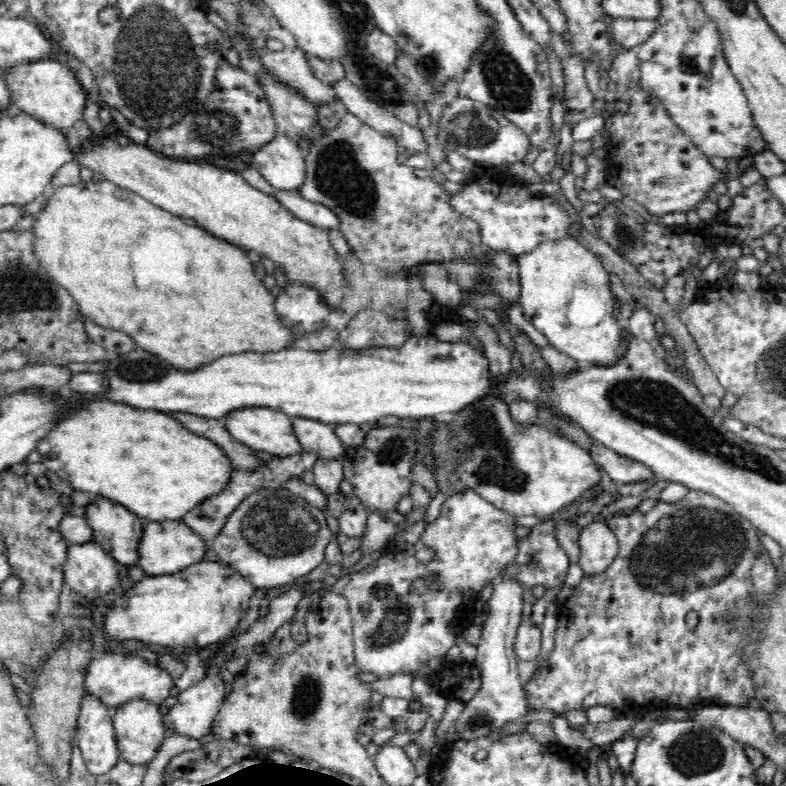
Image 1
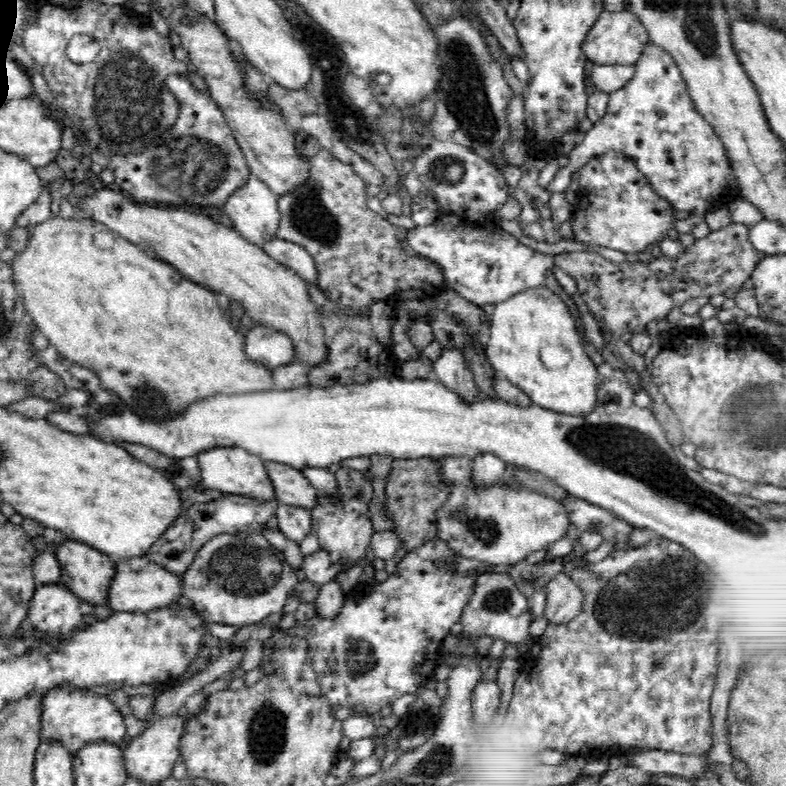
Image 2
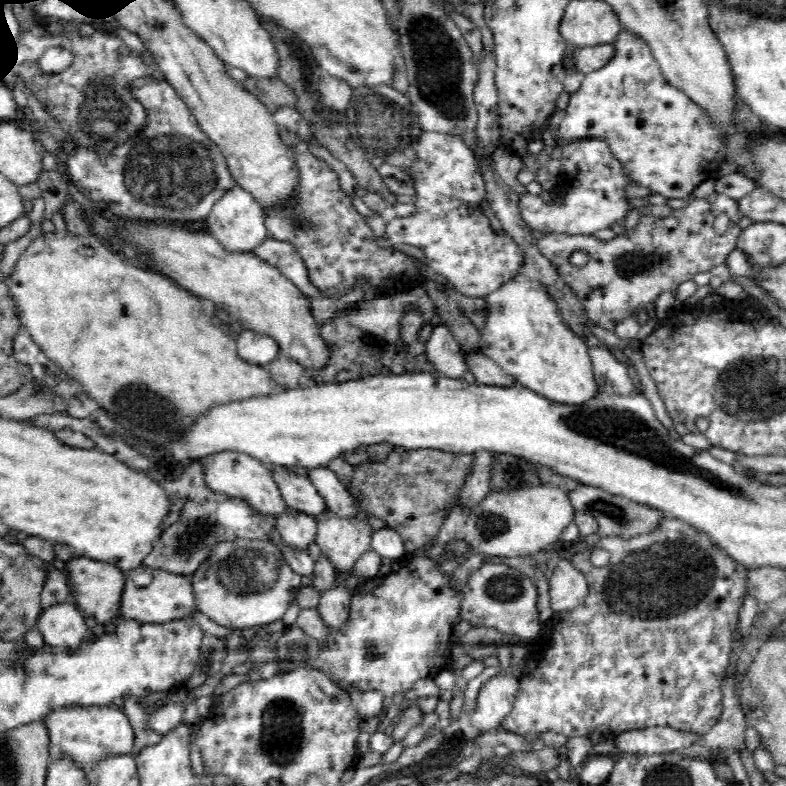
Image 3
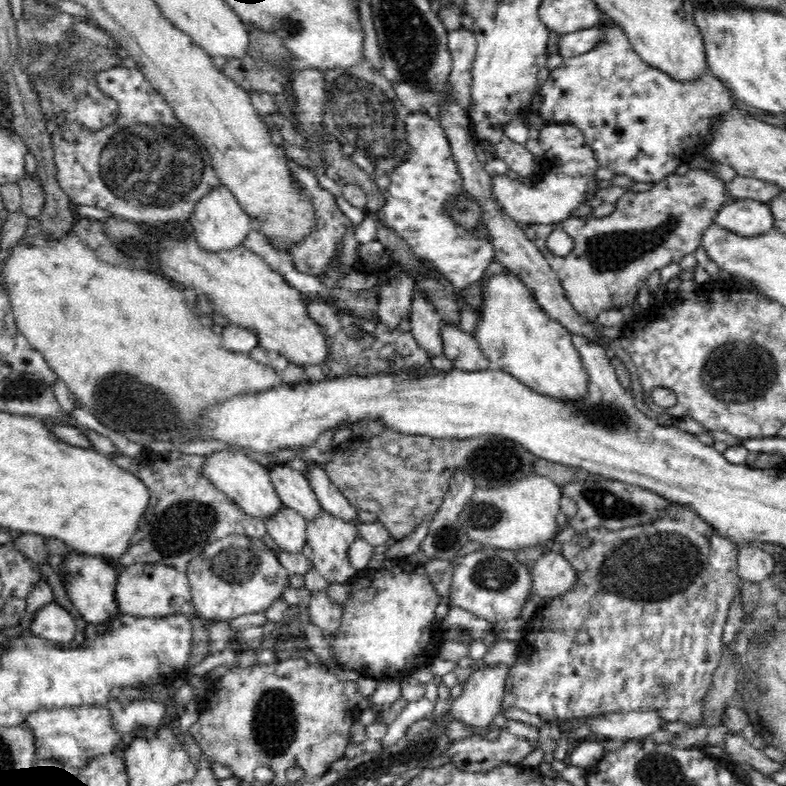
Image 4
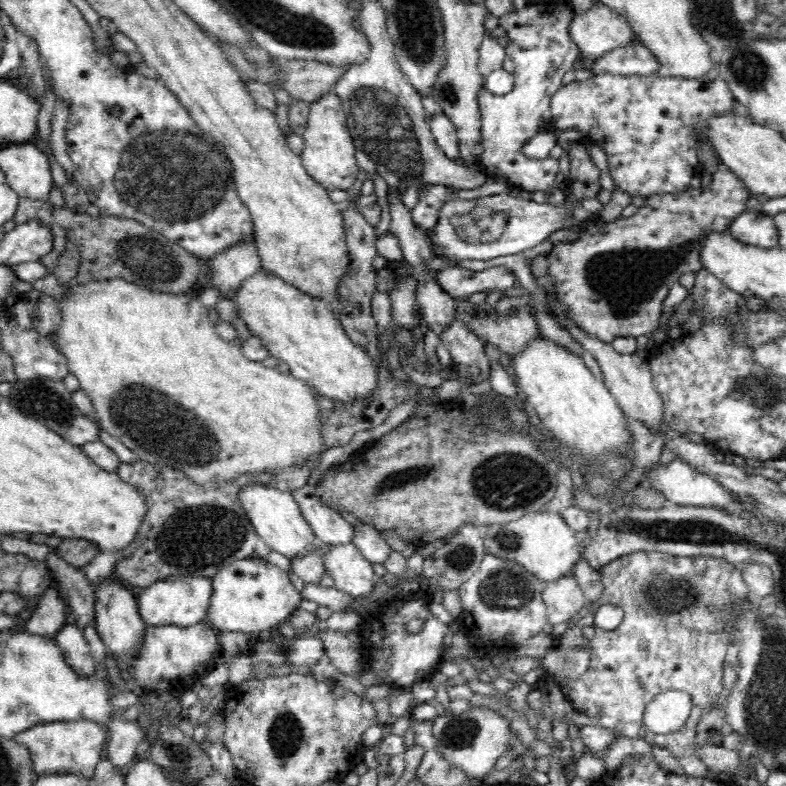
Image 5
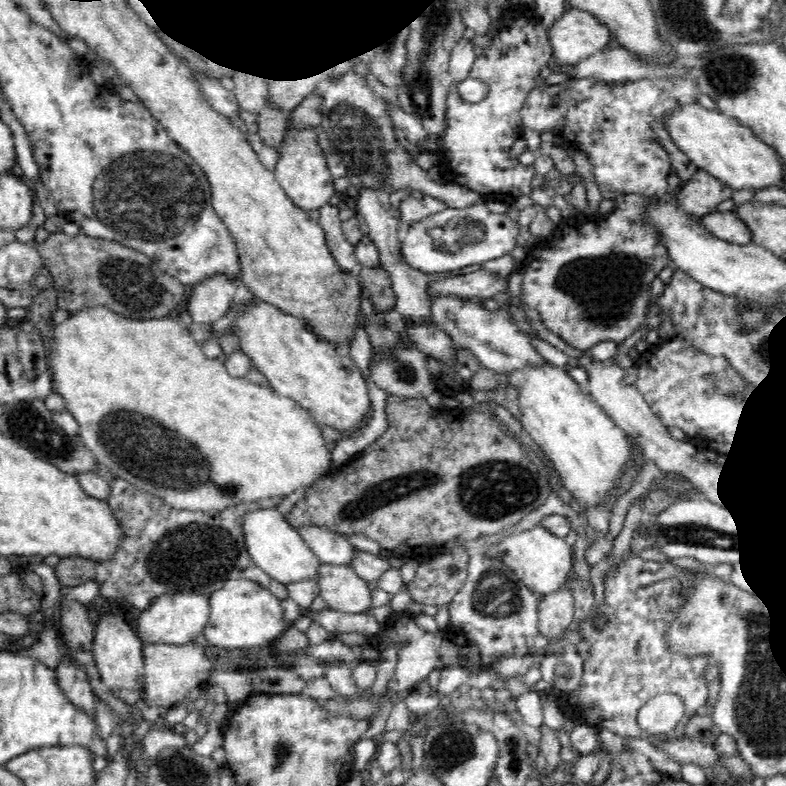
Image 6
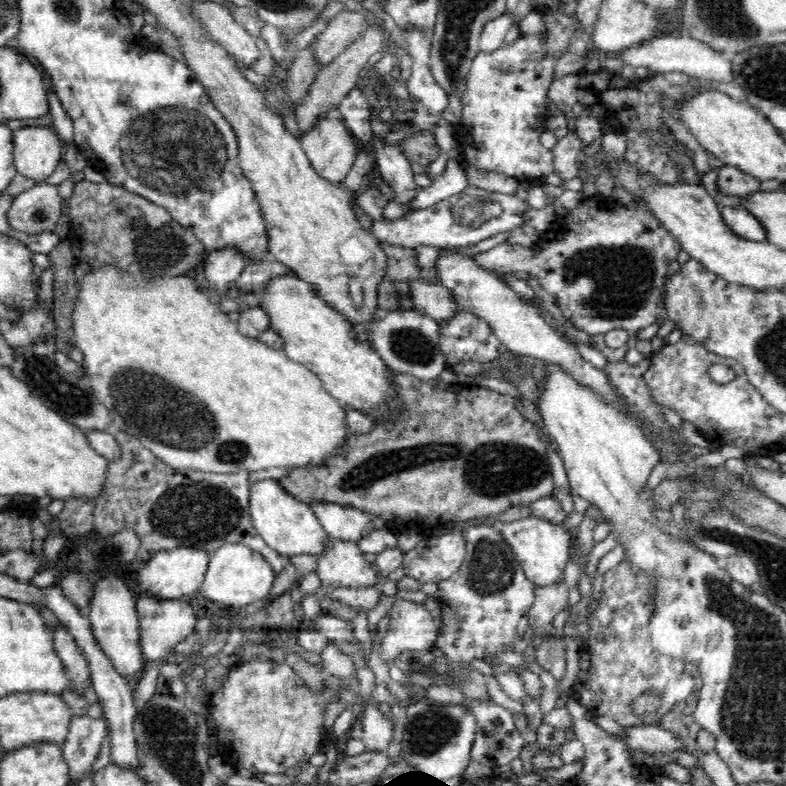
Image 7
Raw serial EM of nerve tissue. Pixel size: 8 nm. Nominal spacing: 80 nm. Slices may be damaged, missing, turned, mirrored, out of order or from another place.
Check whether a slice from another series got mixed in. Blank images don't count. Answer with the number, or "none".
none

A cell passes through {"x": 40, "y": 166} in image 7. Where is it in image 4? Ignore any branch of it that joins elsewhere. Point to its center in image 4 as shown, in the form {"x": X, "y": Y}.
{"x": 0, "y": 152}

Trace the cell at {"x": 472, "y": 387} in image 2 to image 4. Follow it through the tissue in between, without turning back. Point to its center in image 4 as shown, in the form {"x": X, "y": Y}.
{"x": 425, "y": 322}

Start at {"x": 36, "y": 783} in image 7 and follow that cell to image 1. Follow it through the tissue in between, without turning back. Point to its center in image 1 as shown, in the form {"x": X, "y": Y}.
{"x": 97, "y": 741}

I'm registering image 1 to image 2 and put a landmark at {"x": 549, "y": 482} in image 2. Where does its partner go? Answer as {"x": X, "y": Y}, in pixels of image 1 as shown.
{"x": 583, "y": 439}

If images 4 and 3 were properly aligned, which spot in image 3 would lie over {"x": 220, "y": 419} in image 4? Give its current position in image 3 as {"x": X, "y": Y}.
{"x": 235, "y": 429}

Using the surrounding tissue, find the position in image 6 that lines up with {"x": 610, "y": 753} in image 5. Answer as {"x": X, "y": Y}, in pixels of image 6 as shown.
{"x": 607, "y": 756}

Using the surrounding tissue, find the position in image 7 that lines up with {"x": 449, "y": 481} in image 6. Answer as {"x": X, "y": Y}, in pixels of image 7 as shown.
{"x": 453, "y": 455}

